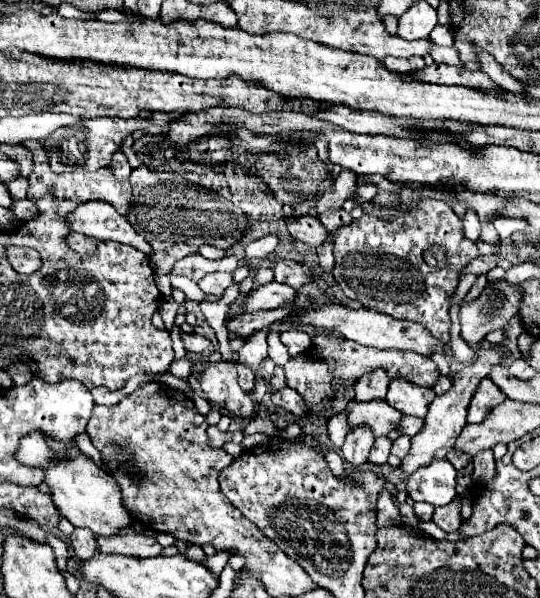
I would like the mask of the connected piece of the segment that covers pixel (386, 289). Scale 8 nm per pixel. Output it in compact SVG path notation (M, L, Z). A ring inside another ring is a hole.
M363 214L349 226L339 226L331 232L335 254L333 278L347 298L359 300L365 308L419 322L437 340L449 342L449 298L457 288L459 272L469 260L479 256L475 242L467 240L461 230L463 224L457 216L445 222L419 224L405 216L383 220ZM433 246L445 248L445 264L441 268L425 260L425 252Z

